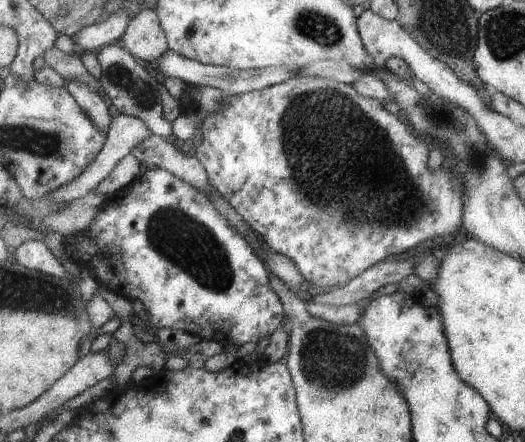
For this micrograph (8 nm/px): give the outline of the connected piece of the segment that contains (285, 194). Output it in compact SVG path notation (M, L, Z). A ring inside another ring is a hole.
M303 76L266 86L262 90L229 95L226 96L222 108L216 114L210 114L204 118L200 130L203 141L197 146L195 152L200 162L207 168L210 184L230 202L230 206L236 212L240 212L240 216L250 224L258 236L264 237L264 240L274 250L291 258L300 267L305 280L314 286L332 288L332 286L346 285L374 264L386 261L394 254L408 252L410 248L416 248L418 244L426 240L435 242L436 239L446 238L450 234L463 234L464 184L462 184L462 176L455 174L456 170L449 162L432 170L428 164L430 148L426 146L425 137L416 133L406 120L388 112L384 108L383 101L366 98L354 88L354 85L328 80L328 78Z

